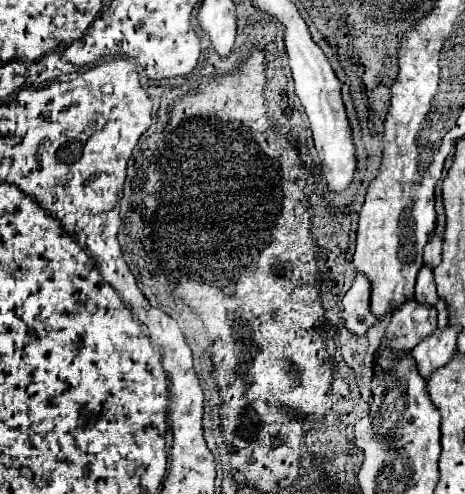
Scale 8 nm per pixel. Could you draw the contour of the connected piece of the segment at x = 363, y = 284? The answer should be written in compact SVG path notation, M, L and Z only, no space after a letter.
M362 273L356 275L342 303L344 303L344 321L350 333L364 335L378 321L370 309L370 281L366 275Z

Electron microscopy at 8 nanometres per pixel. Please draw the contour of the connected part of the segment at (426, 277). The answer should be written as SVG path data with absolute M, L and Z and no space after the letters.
M424 265L418 273L418 281L416 281L416 293L414 297L422 299L422 303L434 303L438 301L438 293L436 293L436 281L434 281L434 273L428 265Z

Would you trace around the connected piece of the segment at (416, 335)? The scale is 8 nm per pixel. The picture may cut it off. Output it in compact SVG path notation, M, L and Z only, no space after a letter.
M410 299L406 303L402 303L400 307L394 309L392 321L386 329L382 347L378 349L378 355L386 349L386 347L394 347L398 353L410 351L412 347L416 347L424 337L432 335L432 331L436 329L436 307L430 307L430 317L424 323L416 323L410 315L416 309L418 301Z

